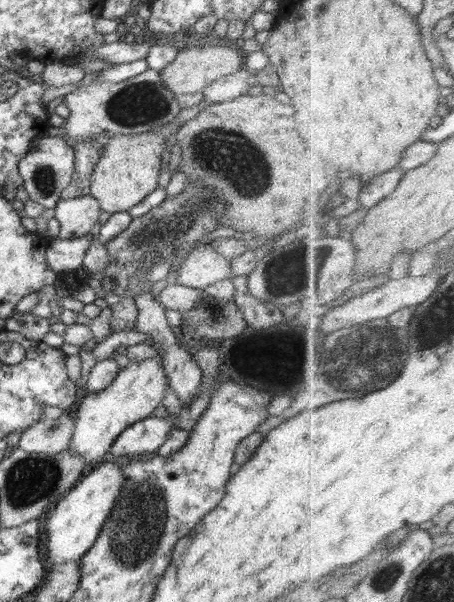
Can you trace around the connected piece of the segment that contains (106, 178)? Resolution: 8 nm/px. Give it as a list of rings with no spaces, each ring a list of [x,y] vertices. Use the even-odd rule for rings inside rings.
[[[199,103],[190,108],[183,108],[177,114],[177,117],[169,124],[165,126],[159,126],[159,129],[155,128],[151,131],[146,131],[140,134],[118,134],[109,138],[109,142],[104,145],[103,154],[93,169],[93,175],[91,175],[90,194],[93,198],[99,201],[102,211],[107,213],[119,213],[122,211],[128,212],[131,208],[139,205],[145,197],[147,197],[152,191],[155,191],[159,186],[159,175],[162,172],[163,161],[161,160],[161,153],[163,153],[163,143],[169,139],[171,133],[175,133],[185,121],[193,119],[197,113],[203,111],[207,103]]]

